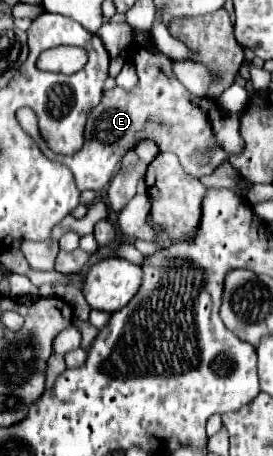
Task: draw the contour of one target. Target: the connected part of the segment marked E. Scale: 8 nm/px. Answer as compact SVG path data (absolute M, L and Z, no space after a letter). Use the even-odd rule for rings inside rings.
M145 44L133 50L133 64L137 68L139 86L133 92L127 92L123 88L113 88L103 94L99 106L89 114L85 134L89 136L75 156L57 156L53 154L43 138L37 138L37 146L43 150L45 156L51 160L61 160L67 164L67 168L75 176L77 188L83 190L101 190L105 188L113 174L117 172L117 166L123 158L123 154L133 148L143 138L153 138L161 152L173 152L181 160L183 168L193 174L195 178L201 178L203 174L209 174L217 164L227 162L231 154L237 154L241 150L241 136L239 136L239 112L223 116L217 104L211 100L211 114L207 106L207 114L203 114L201 106L193 100L191 92L175 78L171 70L171 58L157 52L153 46ZM197 154L207 154L209 164L189 164Z

